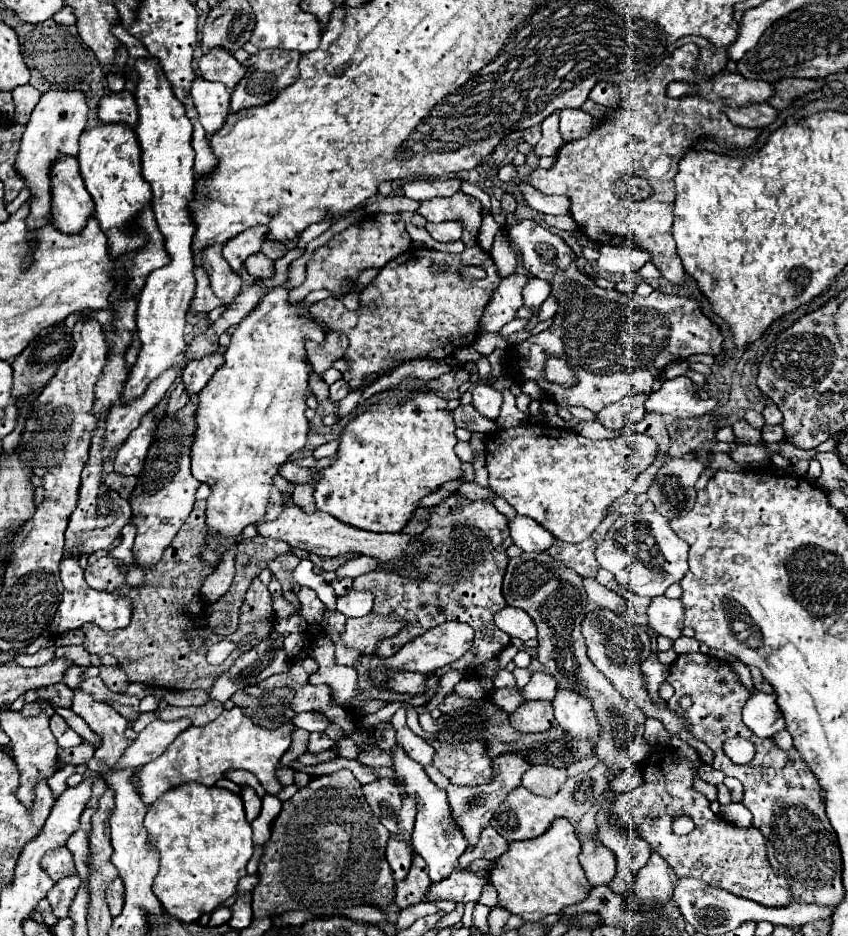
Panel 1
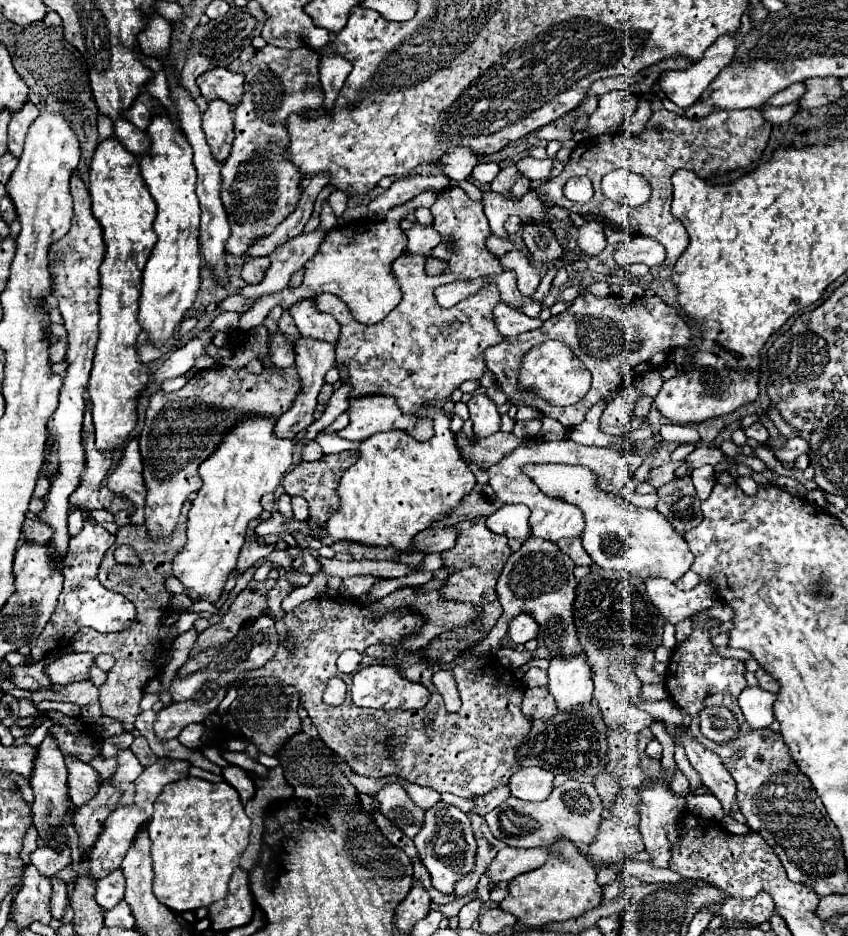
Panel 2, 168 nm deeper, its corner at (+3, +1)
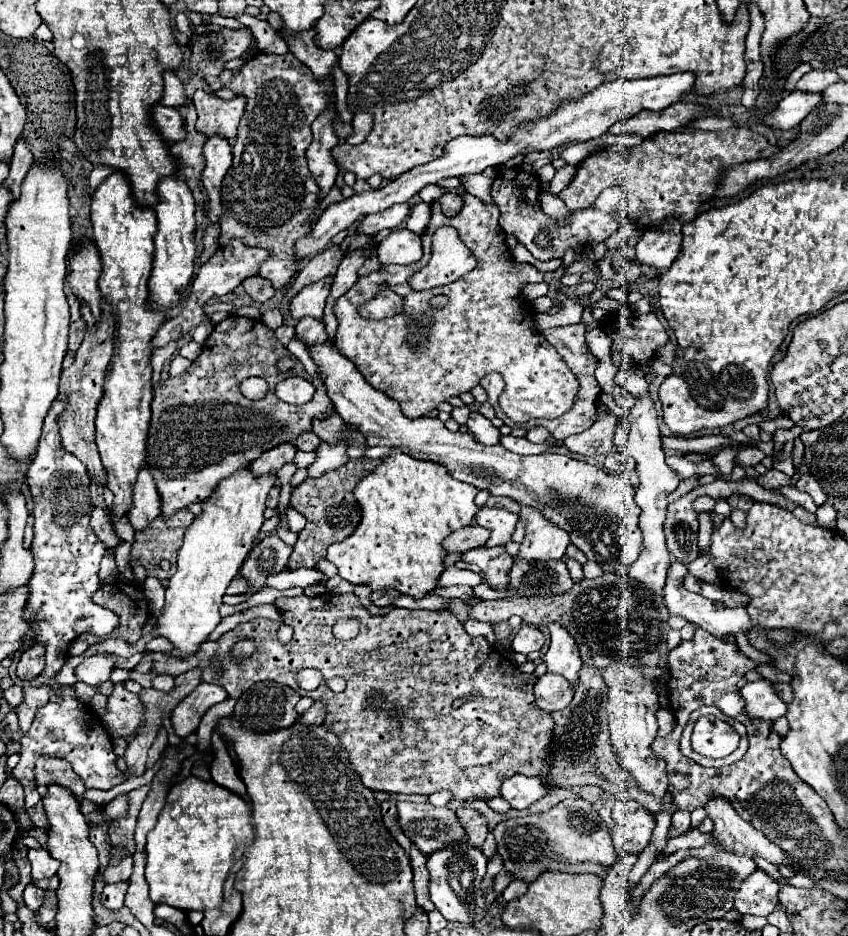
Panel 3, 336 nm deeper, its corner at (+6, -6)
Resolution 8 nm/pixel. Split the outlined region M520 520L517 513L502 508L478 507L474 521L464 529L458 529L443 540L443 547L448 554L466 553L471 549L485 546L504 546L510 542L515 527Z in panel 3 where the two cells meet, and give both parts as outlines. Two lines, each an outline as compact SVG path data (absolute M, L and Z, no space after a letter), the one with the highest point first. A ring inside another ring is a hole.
M487 506L478 507L474 518L476 524L490 532L490 538L484 545L486 548L504 546L510 542L519 520L517 513Z
M472 524L464 529L458 529L443 540L443 547L448 554L455 552L466 553L471 549L478 549L483 547L490 538L489 530L481 527L479 524Z

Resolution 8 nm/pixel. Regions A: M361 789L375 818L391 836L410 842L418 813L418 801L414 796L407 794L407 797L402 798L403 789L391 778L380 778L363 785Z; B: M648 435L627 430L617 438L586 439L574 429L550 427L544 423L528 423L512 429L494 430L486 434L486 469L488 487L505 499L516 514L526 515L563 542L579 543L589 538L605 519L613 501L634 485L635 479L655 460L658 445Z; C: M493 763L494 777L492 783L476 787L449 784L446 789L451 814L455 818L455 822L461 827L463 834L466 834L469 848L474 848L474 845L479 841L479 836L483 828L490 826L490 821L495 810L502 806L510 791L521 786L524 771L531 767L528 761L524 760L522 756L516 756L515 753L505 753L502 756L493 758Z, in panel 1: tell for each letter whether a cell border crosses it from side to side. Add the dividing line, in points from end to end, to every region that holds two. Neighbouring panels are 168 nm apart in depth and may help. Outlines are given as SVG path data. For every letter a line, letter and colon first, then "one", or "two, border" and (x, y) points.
A: two, border (402, 798), (398, 812), (400, 831), (395, 835)
B: one
C: one

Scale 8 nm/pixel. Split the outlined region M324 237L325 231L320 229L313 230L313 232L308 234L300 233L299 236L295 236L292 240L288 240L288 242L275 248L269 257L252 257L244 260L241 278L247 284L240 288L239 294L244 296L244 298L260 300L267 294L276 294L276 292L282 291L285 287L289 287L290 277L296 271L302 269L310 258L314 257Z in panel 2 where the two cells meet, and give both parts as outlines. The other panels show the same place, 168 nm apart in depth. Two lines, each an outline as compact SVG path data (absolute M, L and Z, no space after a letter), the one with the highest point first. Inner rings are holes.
M320 229L313 232L300 233L288 240L270 253L270 267L263 280L256 284L246 284L240 288L239 294L244 298L260 300L267 294L276 294L289 287L290 277L314 257L316 250L325 237L325 231Z
M252 257L244 260L241 271L241 278L248 284L256 284L263 280L265 273L270 267L270 258L266 257Z

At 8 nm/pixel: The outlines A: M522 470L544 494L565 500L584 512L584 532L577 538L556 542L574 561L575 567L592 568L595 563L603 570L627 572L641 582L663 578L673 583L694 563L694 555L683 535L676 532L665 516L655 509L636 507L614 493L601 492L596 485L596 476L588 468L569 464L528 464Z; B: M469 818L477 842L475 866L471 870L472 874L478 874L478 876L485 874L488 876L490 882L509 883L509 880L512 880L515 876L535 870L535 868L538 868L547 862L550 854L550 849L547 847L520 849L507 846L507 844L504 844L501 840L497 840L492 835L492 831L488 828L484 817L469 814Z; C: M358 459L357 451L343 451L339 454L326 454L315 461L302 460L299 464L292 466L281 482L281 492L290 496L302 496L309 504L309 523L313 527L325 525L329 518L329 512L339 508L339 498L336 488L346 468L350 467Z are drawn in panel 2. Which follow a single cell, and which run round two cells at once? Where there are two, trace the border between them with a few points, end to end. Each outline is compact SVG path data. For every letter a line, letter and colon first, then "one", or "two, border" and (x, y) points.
A: two, border (579, 536), (583, 549), (594, 562)
B: two, border (506, 846), (502, 847), (495, 854), (483, 871), (484, 873)
C: one

